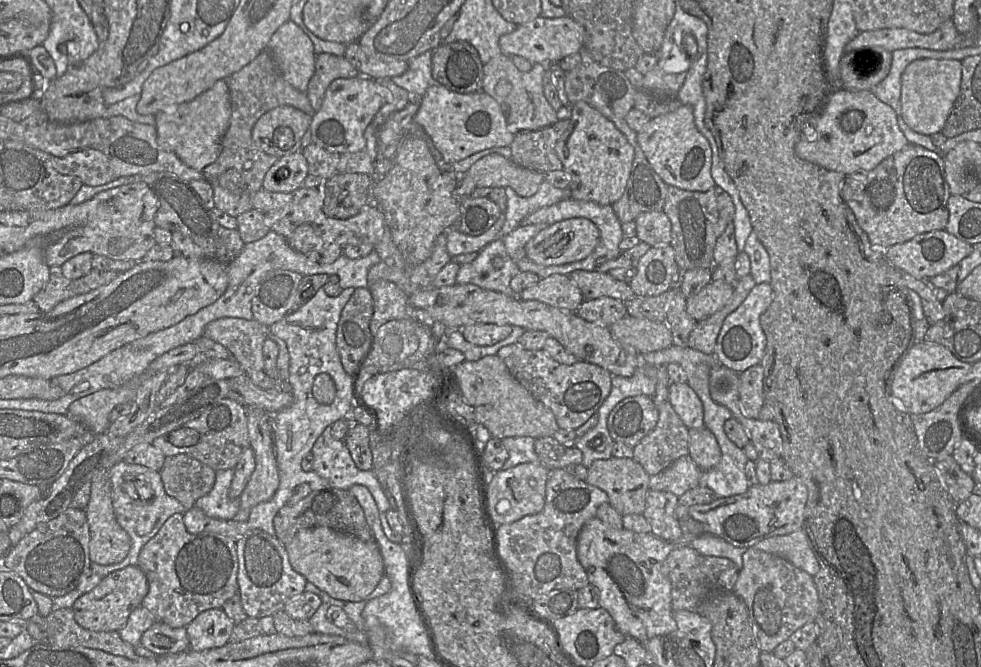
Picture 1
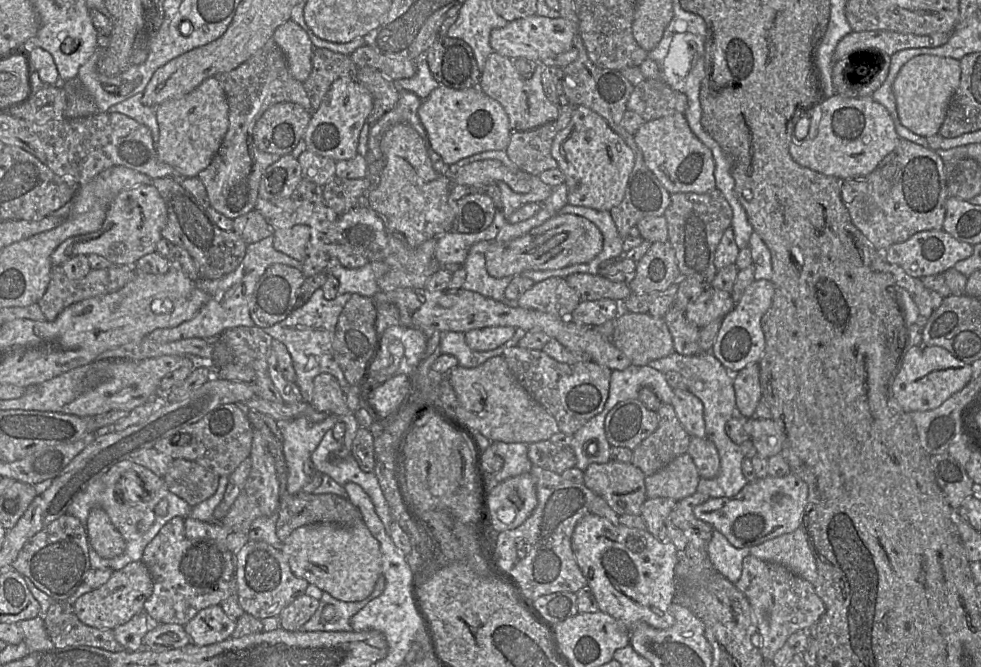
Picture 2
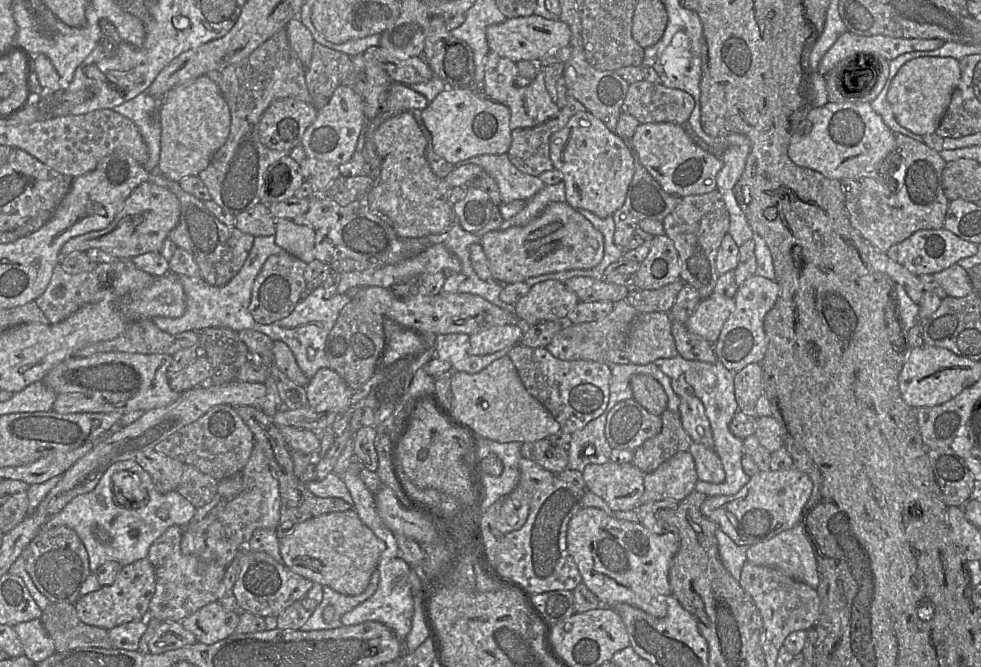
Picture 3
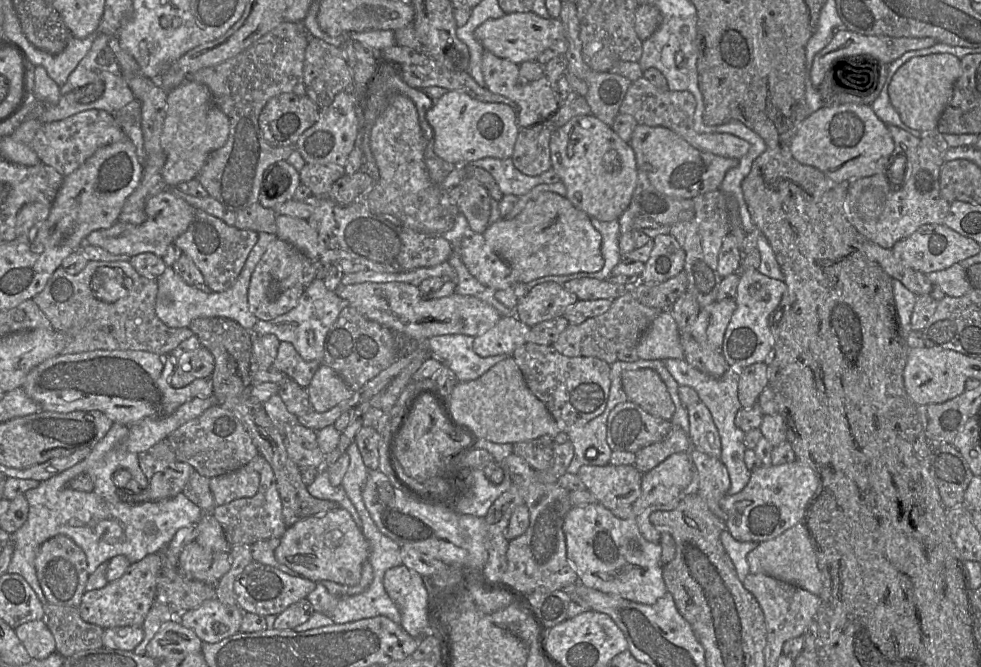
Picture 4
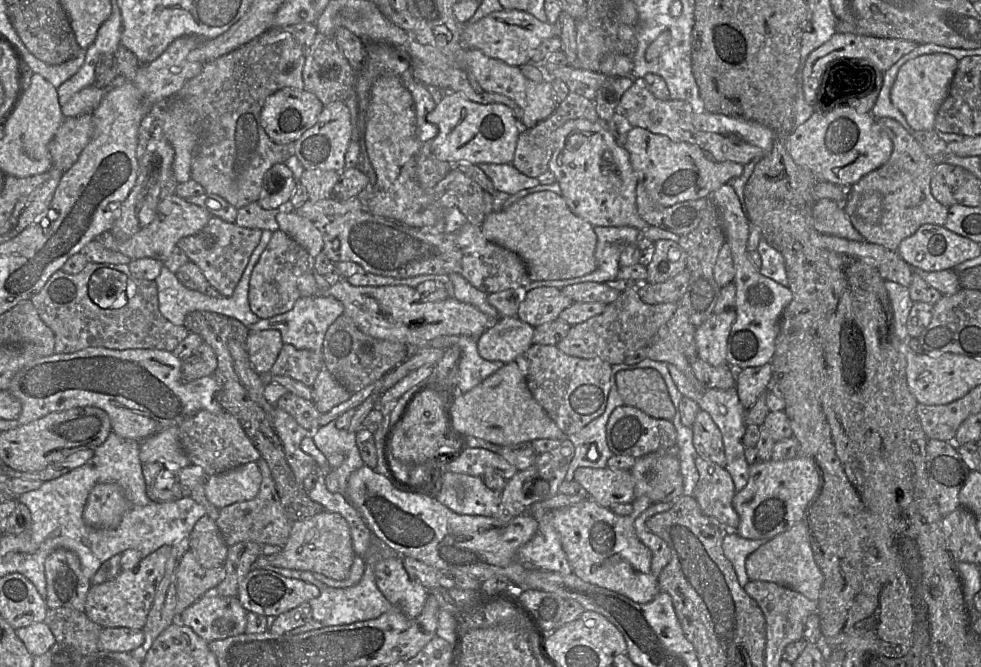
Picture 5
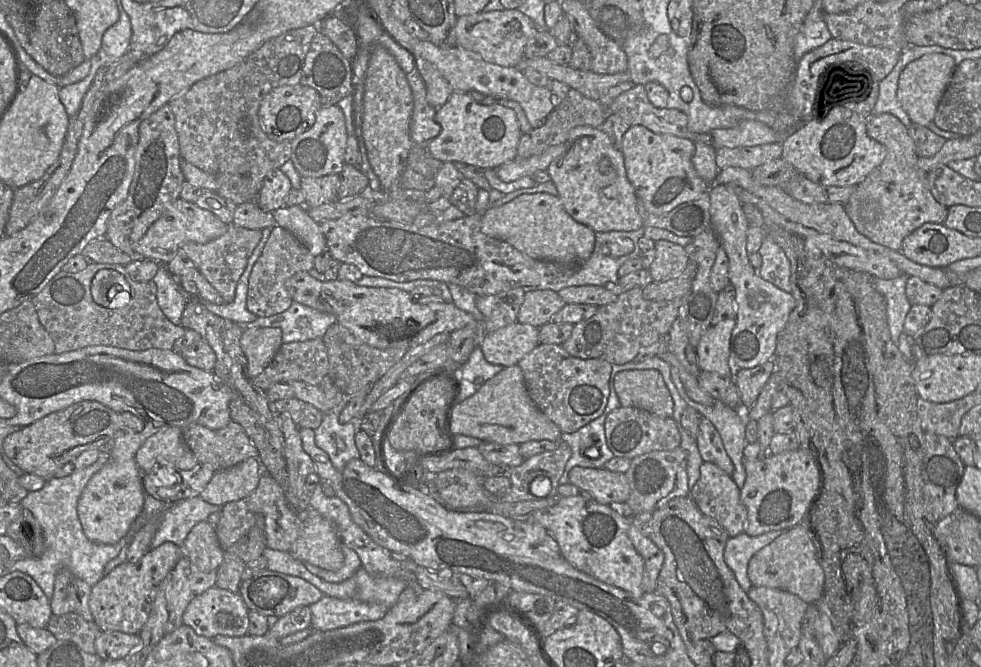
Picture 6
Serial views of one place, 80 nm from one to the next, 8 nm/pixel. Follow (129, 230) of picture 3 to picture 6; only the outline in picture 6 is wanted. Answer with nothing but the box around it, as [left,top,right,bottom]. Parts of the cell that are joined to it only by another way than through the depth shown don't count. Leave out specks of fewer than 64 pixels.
[134,198,228,265]

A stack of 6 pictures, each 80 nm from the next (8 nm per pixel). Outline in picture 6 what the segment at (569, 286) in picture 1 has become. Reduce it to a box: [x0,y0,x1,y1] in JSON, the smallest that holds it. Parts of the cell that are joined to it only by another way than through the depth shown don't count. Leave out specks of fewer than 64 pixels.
[517,289,565,328]

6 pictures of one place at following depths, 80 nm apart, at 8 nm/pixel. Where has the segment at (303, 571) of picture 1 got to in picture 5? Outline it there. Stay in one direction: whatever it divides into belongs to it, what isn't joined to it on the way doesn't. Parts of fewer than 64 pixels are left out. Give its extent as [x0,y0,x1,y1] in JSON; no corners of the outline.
[267,511,355,580]

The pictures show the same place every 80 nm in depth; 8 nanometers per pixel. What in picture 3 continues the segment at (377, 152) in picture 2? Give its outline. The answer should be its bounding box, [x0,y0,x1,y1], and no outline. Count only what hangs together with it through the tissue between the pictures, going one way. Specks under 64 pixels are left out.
[363,82,431,170]

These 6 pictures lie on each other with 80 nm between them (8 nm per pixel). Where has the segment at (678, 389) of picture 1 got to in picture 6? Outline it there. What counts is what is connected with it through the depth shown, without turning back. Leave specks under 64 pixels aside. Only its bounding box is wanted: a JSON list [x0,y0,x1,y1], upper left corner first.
[697,417,734,476]

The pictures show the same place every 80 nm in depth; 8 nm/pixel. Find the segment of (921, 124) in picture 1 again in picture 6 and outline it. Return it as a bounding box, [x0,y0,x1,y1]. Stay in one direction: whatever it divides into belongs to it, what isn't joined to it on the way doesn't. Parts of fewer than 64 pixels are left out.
[897,53,956,126]

